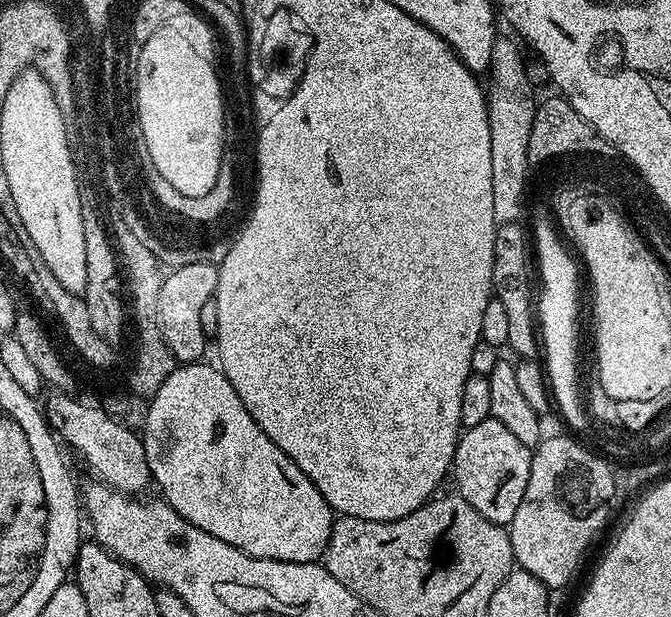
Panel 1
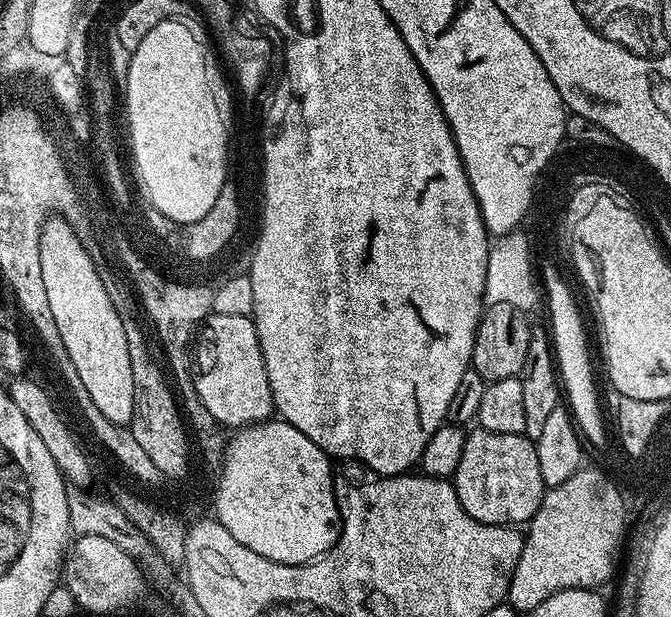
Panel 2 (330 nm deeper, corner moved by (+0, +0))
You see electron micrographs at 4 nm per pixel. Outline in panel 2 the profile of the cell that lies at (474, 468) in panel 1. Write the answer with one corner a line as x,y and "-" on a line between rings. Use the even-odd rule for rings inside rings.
479,426
473,427
464,437
462,462
454,477
456,493
470,518
483,524
524,526
540,508
546,491
542,482
542,470
538,470
538,454
533,441
523,434
498,434

